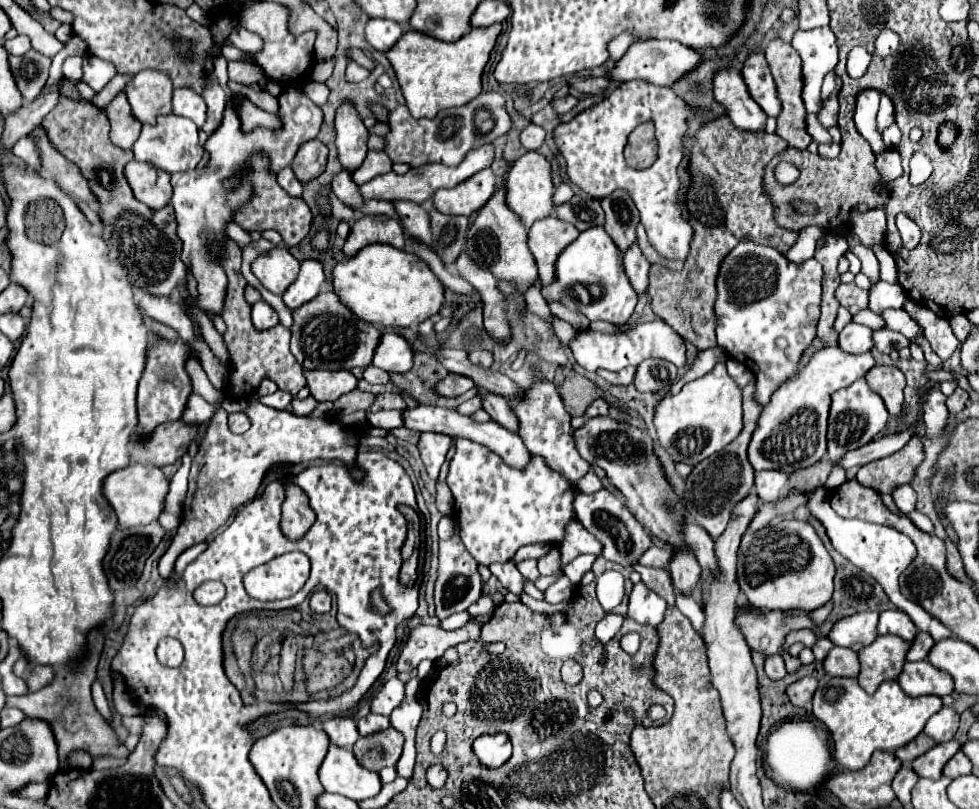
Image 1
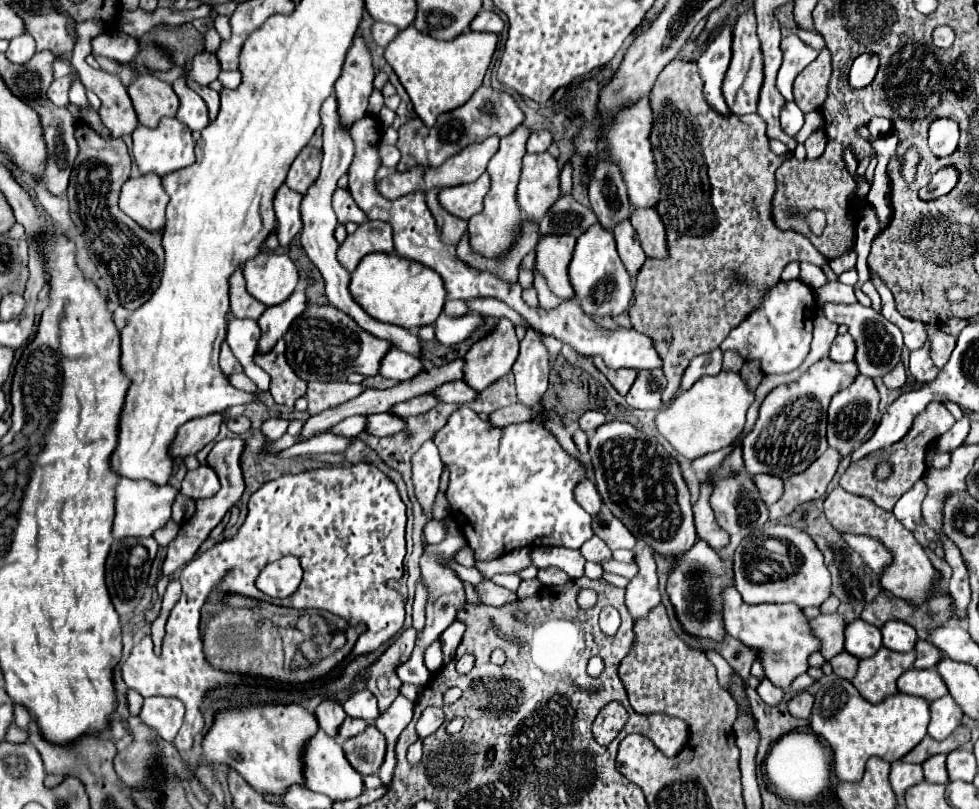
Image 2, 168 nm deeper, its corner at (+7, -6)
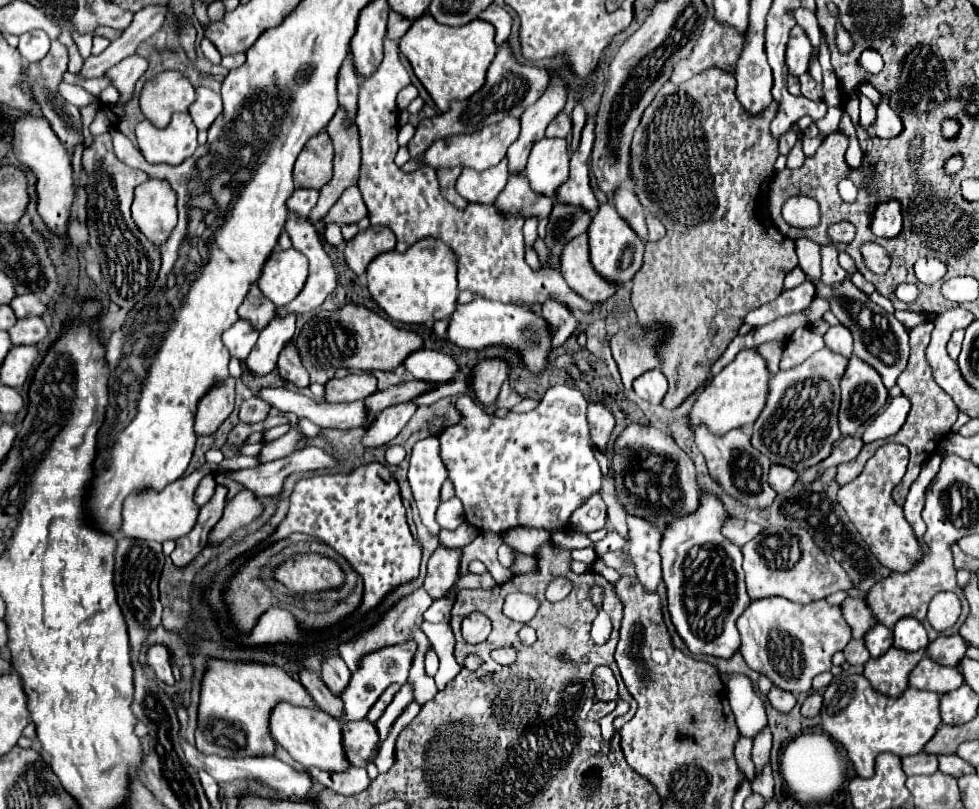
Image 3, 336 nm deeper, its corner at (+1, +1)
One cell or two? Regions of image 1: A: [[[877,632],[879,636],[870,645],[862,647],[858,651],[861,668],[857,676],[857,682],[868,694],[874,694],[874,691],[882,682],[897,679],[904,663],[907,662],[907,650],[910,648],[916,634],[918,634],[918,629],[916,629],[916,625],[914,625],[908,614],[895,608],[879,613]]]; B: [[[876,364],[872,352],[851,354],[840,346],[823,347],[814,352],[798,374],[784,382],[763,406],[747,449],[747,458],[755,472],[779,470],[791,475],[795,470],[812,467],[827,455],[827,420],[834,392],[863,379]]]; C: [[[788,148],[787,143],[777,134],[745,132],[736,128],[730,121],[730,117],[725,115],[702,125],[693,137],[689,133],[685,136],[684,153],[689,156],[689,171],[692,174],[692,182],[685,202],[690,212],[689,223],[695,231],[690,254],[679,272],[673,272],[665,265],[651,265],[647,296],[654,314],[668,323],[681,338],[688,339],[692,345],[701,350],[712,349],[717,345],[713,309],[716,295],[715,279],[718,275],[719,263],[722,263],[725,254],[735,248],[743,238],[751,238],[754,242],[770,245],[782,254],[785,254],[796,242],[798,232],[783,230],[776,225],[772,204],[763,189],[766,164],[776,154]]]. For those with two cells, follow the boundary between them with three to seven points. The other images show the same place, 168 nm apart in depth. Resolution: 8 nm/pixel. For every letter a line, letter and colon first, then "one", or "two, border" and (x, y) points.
A: two, border (879, 635), (898, 635), (910, 643)
B: one
C: one

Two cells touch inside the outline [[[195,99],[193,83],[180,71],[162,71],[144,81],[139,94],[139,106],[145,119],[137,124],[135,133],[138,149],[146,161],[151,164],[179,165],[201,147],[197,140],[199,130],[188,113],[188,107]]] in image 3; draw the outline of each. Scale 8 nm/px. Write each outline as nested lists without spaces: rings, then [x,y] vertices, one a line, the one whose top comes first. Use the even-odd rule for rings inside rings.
[[[177,70],[162,71],[144,81],[139,106],[144,117],[157,128],[165,128],[176,112],[188,112],[195,102],[193,83]]]
[[[176,112],[170,123],[165,128],[157,128],[146,118],[135,127],[138,149],[142,156],[151,164],[169,164],[179,165],[183,161],[191,158],[196,149],[201,147],[198,143],[199,130],[193,123],[191,115],[188,112]]]

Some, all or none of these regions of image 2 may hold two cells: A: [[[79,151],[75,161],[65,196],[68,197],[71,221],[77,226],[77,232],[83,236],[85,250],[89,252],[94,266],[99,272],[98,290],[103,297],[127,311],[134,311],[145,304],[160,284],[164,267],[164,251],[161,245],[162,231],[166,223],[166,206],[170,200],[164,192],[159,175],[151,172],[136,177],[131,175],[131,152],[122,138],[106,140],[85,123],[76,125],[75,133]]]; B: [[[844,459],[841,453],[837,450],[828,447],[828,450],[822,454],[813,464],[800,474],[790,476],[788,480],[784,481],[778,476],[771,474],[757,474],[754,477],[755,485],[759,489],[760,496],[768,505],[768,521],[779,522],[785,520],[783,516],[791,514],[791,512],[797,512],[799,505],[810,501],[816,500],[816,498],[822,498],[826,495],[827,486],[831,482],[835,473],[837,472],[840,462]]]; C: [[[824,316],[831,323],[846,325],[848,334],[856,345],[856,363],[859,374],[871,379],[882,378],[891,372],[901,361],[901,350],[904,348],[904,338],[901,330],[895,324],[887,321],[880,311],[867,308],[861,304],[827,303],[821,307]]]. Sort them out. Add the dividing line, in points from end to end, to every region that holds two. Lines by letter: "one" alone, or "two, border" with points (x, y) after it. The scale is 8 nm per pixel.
A: two, border (130, 177), (121, 187), (117, 198), (118, 207), (141, 227), (160, 234)
B: two, border (784, 481), (783, 492), (775, 501), (768, 505)
C: one

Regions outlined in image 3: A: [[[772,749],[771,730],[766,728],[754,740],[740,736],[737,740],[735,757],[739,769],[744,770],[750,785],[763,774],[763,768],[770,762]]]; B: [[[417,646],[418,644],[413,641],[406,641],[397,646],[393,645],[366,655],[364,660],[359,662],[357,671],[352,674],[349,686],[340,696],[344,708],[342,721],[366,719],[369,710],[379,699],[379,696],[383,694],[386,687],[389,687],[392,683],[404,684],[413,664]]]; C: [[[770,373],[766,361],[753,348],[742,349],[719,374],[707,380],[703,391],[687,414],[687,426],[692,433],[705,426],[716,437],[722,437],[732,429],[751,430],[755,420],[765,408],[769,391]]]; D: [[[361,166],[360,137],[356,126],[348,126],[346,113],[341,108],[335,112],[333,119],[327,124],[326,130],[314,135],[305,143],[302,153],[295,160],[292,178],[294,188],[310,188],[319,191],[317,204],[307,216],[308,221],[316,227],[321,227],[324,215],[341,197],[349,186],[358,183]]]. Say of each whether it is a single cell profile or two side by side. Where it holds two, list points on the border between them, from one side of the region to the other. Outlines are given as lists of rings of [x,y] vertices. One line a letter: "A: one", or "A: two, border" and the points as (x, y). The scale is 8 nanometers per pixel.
A: two, border (753, 740), (750, 751), (753, 772), (750, 778)
B: one
C: one
D: two, border (326, 129), (333, 147), (332, 172), (330, 179), (317, 189)

